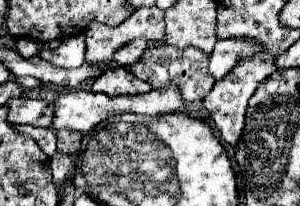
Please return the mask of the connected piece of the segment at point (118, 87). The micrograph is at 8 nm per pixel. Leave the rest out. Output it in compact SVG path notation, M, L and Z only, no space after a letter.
M116 67L114 71L106 71L102 77L98 77L92 85L94 93L104 93L108 97L118 95L140 95L152 91L150 83L140 81L136 75L130 75L128 69Z

